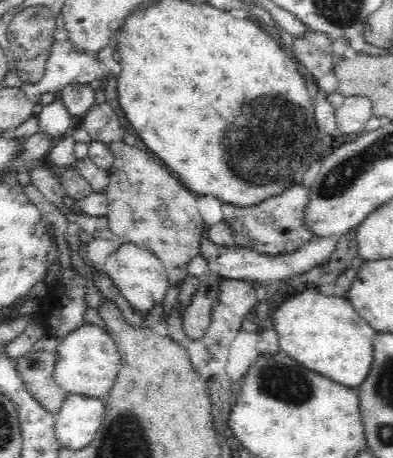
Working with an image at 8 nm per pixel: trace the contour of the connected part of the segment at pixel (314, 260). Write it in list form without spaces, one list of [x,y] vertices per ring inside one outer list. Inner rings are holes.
[[[314,236],[296,252],[276,256],[263,255],[236,243],[231,244],[231,246],[219,246],[213,241],[203,239],[200,255],[207,260],[210,271],[216,272],[225,279],[235,278],[235,280],[247,282],[285,282],[285,280],[297,278],[303,272],[327,263],[331,254],[336,250],[338,239],[339,237],[335,236]]]

